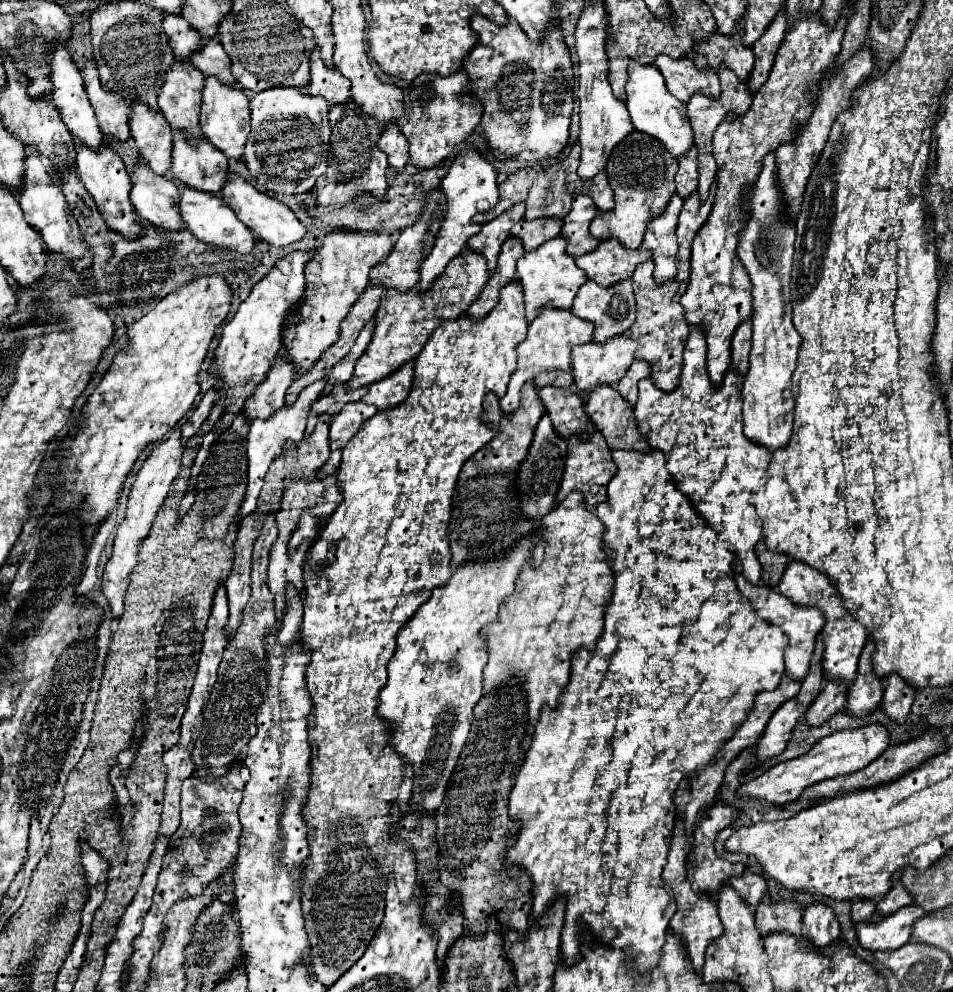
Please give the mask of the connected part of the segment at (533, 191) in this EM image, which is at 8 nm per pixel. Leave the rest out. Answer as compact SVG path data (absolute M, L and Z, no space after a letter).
M578 142L572 146L570 154L554 164L554 166L542 166L542 168L520 168L518 172L510 174L502 184L500 184L500 202L496 204L494 210L486 212L486 214L478 214L474 216L474 222L488 222L494 216L502 214L504 210L508 210L510 206L514 206L516 202L526 202L526 214L524 218L532 220L538 216L552 216L552 218L564 218L570 212L570 202L574 194L586 194L594 200L594 204L600 210L612 210L614 206L614 192L606 180L606 174L600 172L596 174L596 178L592 180L580 180L580 176L576 174L578 168Z

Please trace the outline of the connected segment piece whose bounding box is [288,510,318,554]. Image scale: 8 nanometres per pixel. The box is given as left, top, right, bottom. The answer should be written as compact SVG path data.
M308 510L302 512L302 518L298 522L298 528L294 530L290 542L288 542L288 552L294 554L298 550L298 546L304 540L314 540L318 536L318 522L316 516L312 516Z

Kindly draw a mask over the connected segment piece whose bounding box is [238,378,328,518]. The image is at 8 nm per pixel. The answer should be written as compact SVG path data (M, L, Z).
M328 378L310 384L308 388L304 388L304 390L298 394L298 400L296 400L292 406L282 406L282 408L276 410L270 418L266 418L266 420L254 418L254 420L252 420L250 434L248 434L248 448L246 448L246 454L248 454L248 488L246 488L246 496L244 496L244 502L242 502L242 506L240 506L238 518L244 518L244 516L248 516L250 512L256 510L256 500L258 500L258 494L260 494L260 488L262 488L262 480L264 480L264 476L266 476L272 460L274 460L276 456L280 456L284 442L286 442L286 440L298 442L298 440L304 438L308 408L310 408L310 404L322 394L326 382L328 382Z

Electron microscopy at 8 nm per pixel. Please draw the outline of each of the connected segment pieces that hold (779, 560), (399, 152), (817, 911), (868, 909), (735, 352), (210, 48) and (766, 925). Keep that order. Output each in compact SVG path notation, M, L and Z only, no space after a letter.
M764 548L764 550L758 550L758 560L762 564L762 584L776 588L790 558L786 554L770 552L768 548Z
M386 124L378 138L378 148L388 156L388 164L396 172L404 170L404 164L408 162L408 140L400 132L398 124Z
M810 904L810 908L804 910L804 930L806 940L814 948L826 948L838 942L840 938L840 926L830 906L824 904Z
M858 900L858 902L854 902L852 910L850 910L852 922L864 922L864 920L872 918L874 916L874 908L876 908L874 900Z
M744 320L732 338L732 366L740 372L746 374L748 370L748 354L750 354L750 336L752 336L752 322Z
M218 38L206 40L204 44L190 56L190 62L204 74L204 76L216 76L224 84L234 84L236 78L230 74L230 58L224 52Z
M768 896L756 908L756 926L764 936L770 932L788 932L802 938L802 912L796 902L774 902Z

